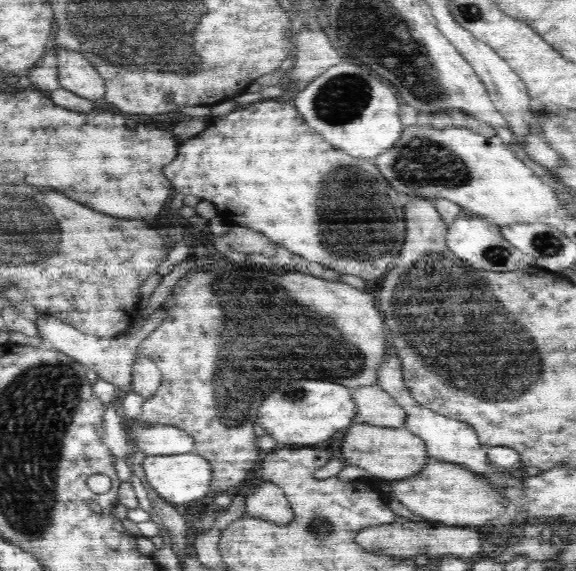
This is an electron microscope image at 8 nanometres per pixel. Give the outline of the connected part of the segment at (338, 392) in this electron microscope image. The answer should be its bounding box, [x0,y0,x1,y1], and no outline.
[257,380,357,447]

